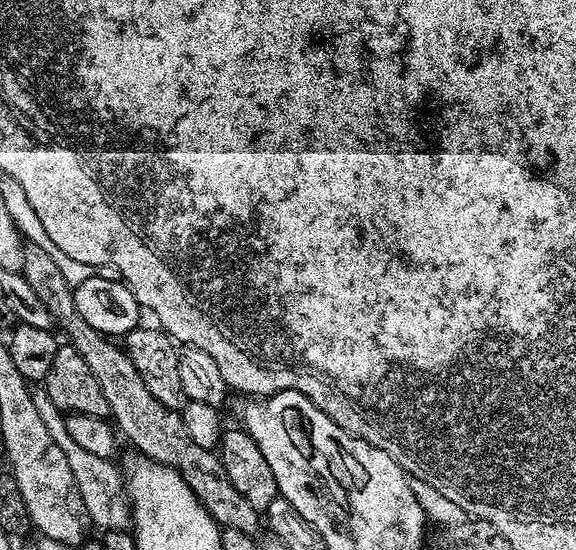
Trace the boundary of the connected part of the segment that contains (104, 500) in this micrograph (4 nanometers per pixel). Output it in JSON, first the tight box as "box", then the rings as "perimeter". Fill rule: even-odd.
{"box":[31,392,131,531],"perimeter":[[[32,392],[31,398],[45,423],[49,435],[61,447],[65,460],[69,462],[69,471],[73,471],[73,483],[77,483],[77,491],[81,491],[81,500],[85,503],[85,511],[89,511],[89,519],[96,530],[106,531],[111,529],[124,529],[131,525],[131,500],[127,498],[127,482],[124,474],[114,464],[110,457],[92,455],[79,446],[67,430],[67,419],[62,411],[47,397],[46,392]]]}

